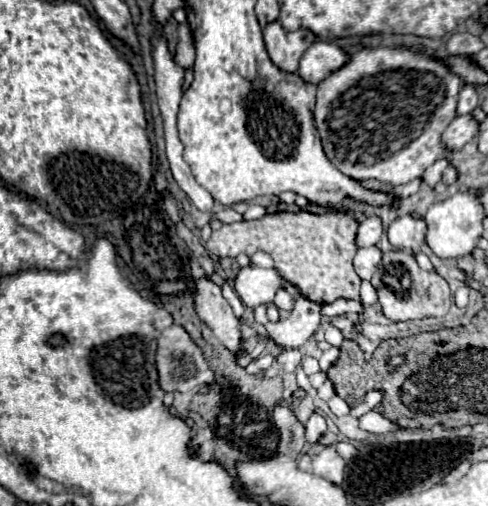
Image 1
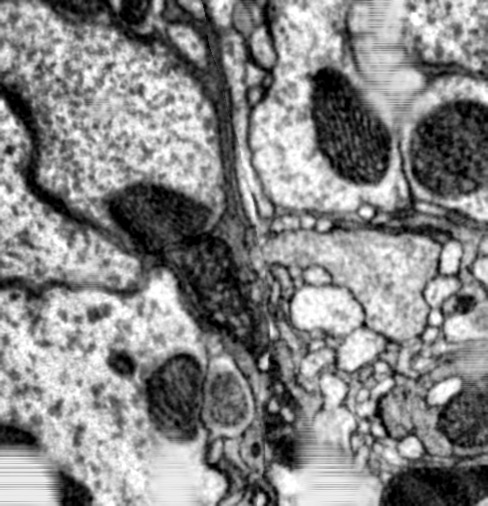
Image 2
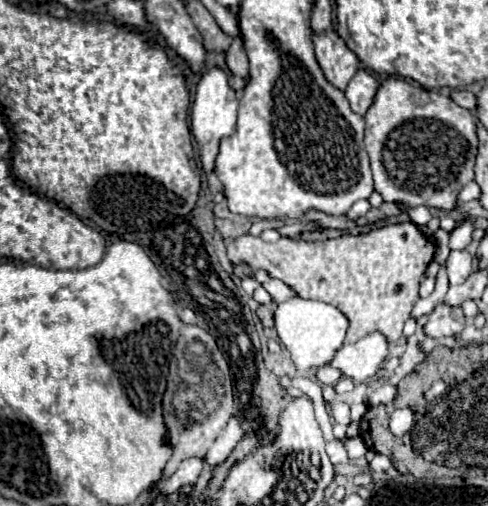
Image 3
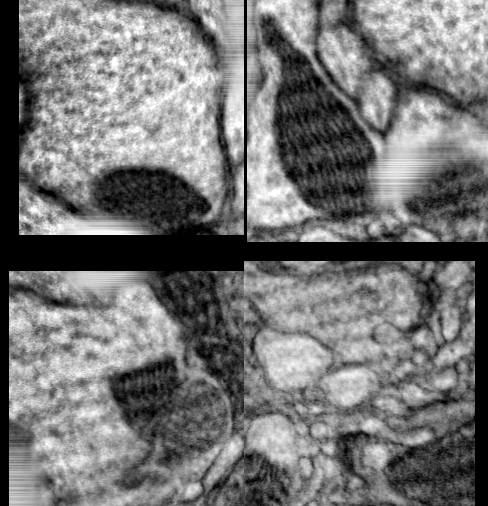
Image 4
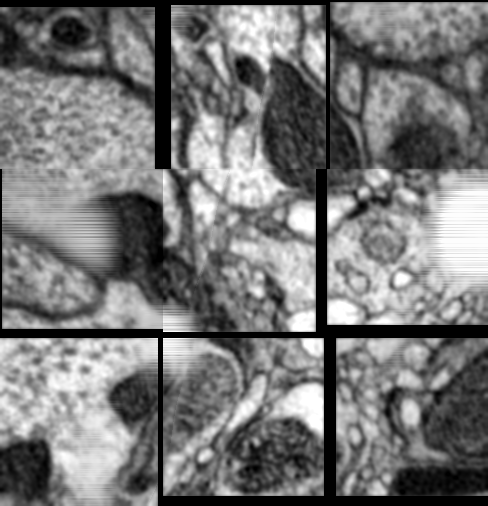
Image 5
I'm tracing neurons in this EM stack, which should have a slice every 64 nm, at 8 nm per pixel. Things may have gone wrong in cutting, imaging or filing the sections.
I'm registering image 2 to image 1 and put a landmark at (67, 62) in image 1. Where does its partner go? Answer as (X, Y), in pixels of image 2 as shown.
(149, 109)

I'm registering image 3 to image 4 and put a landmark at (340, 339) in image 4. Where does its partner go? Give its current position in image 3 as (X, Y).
(360, 304)

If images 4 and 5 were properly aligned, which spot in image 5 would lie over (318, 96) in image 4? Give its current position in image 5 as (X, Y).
(307, 100)

